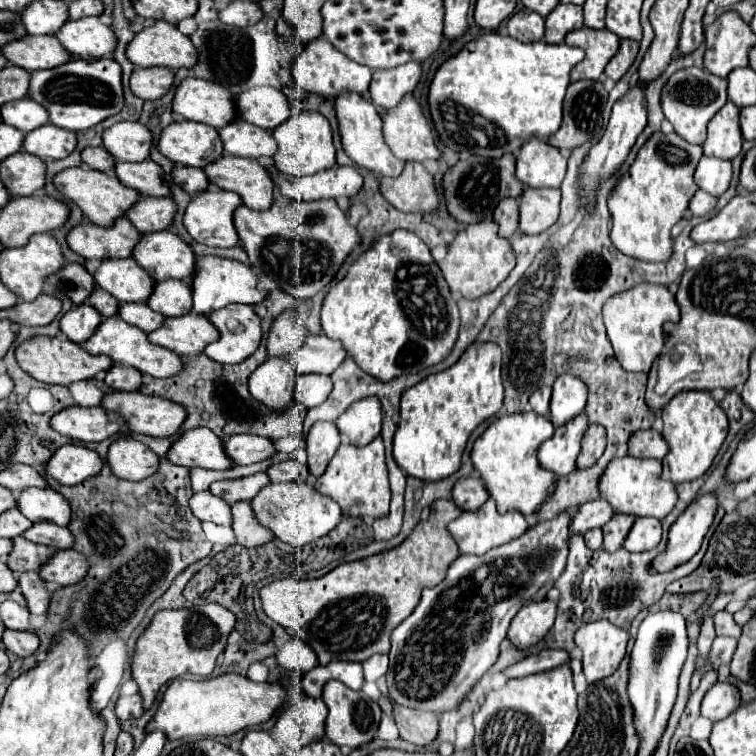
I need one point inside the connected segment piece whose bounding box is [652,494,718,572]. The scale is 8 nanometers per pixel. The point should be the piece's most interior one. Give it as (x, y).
(687, 533)

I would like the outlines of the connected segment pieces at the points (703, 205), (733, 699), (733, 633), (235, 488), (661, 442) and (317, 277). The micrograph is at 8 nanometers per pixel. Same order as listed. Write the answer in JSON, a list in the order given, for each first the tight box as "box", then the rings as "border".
[{"box":[690,190,718,216],"border":[[[698,190],[694,194],[692,202],[690,202],[690,212],[694,216],[706,216],[706,214],[710,214],[716,208],[716,204],[718,204],[716,196],[712,196],[712,194],[704,192],[704,190]]]},{"box":[702,682,740,722],"border":[[[716,682],[702,700],[702,716],[712,722],[726,718],[726,714],[734,712],[740,706],[740,692],[730,682]]]},{"box":[714,610,742,639],"border":[[[725,610],[719,611],[714,616],[715,632],[718,636],[730,636],[738,639],[742,628],[734,621],[733,615]]]},{"box":[210,474,270,504],"border":[[[254,474],[240,480],[220,480],[210,486],[210,492],[214,496],[224,498],[228,504],[234,502],[250,502],[266,484],[270,484],[270,478],[266,474]]]},{"box":[628,430,668,460],"border":[[[638,430],[636,434],[632,434],[630,442],[628,442],[628,452],[634,458],[656,458],[662,460],[668,454],[668,446],[666,440],[662,438],[660,432],[656,430]]]},{"box":[234,196,362,300],"border":[[[278,196],[266,212],[238,206],[234,212],[234,224],[252,266],[260,268],[280,290],[298,300],[308,300],[326,288],[354,246],[362,242],[362,236],[350,224],[348,214],[334,200],[296,202]]]}]

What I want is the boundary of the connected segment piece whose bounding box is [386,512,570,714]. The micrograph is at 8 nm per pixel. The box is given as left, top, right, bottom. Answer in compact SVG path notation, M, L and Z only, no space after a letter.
M568 512L558 514L554 520L540 522L534 528L528 528L520 538L514 538L508 544L502 544L482 556L464 554L458 556L444 580L422 592L422 600L416 610L392 630L392 648L390 648L390 668L386 672L386 684L394 706L406 706L414 710L426 710L442 714L458 708L466 696L472 692L476 682L488 672L498 654L500 644L506 638L506 630L516 612L534 600L544 598L544 594L556 584L558 576L566 568L568 542L570 542L570 516Z

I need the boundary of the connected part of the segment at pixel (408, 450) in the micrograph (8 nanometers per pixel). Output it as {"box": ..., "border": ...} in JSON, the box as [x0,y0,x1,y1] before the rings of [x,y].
{"box":[394,346,502,482],"border":[[[470,346],[452,368],[428,376],[402,394],[402,420],[394,436],[394,460],[398,468],[406,476],[424,482],[438,482],[458,472],[470,434],[502,408],[502,398],[498,346]]]}

